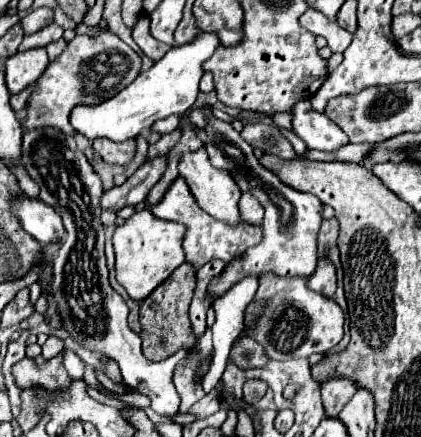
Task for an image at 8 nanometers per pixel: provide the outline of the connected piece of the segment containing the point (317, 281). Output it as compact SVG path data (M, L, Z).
M319 259L315 273L307 281L307 287L329 299L335 295L335 267L329 259Z

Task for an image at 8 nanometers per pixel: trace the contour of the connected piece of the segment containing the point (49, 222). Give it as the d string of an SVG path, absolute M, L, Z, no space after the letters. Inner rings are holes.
M27 195L13 197L13 213L19 217L23 229L43 247L63 241L65 227L61 223L61 217L53 207L45 205L43 201L31 201Z

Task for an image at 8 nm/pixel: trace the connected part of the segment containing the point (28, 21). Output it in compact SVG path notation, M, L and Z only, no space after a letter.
M39 7L39 9L33 9L31 13L27 13L21 19L21 27L23 27L25 35L37 33L39 29L47 27L47 17L49 17L49 23L53 23L53 9L49 9L49 7Z

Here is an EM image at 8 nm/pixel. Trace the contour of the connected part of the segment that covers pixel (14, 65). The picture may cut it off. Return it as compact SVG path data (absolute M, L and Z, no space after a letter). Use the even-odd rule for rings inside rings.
M43 47L15 53L13 57L9 57L5 61L5 83L9 93L15 95L25 87L29 87L31 83L35 83L47 65L49 65L49 59Z

